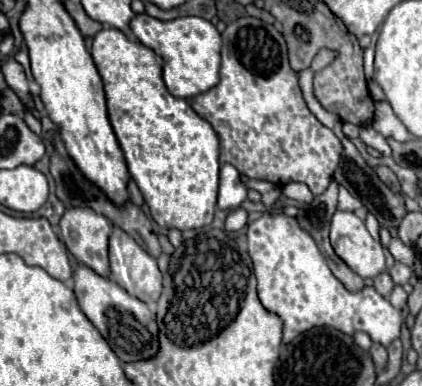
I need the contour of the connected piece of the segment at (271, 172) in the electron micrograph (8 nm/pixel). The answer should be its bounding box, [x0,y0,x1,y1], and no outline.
[190,16,340,196]

